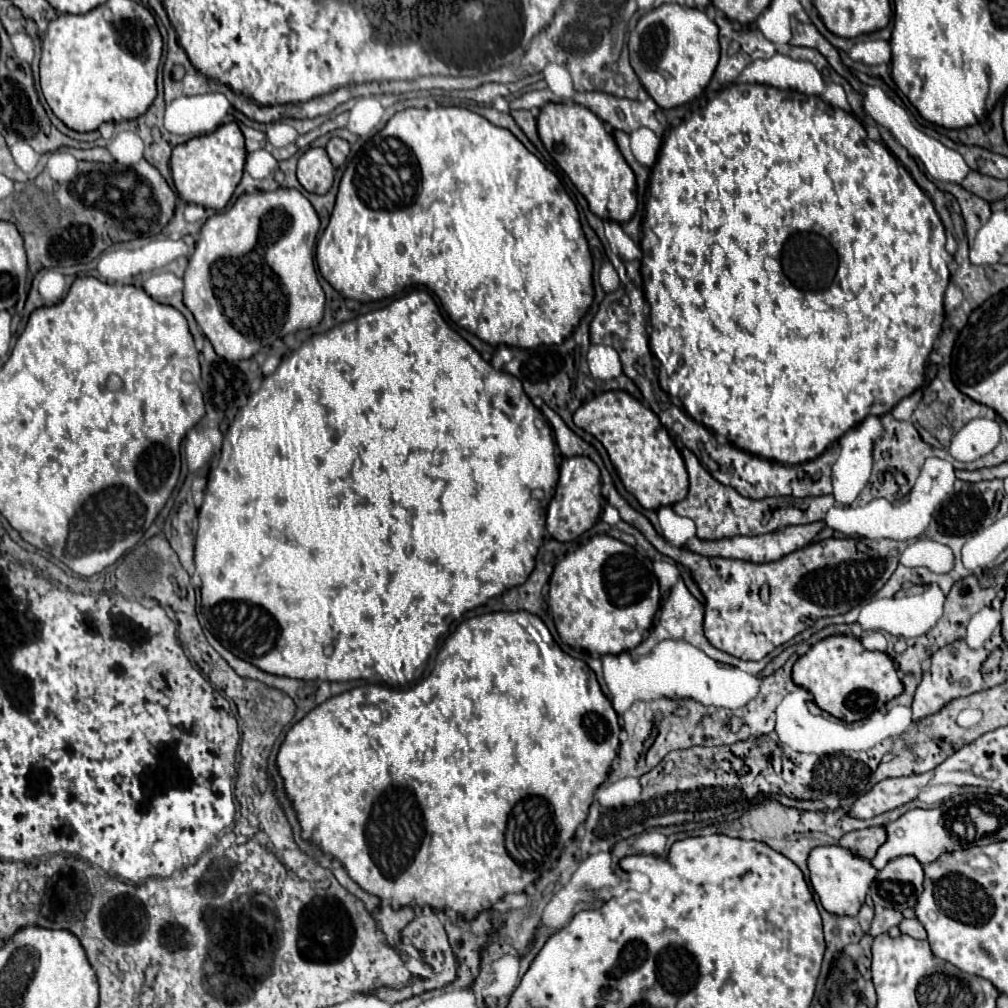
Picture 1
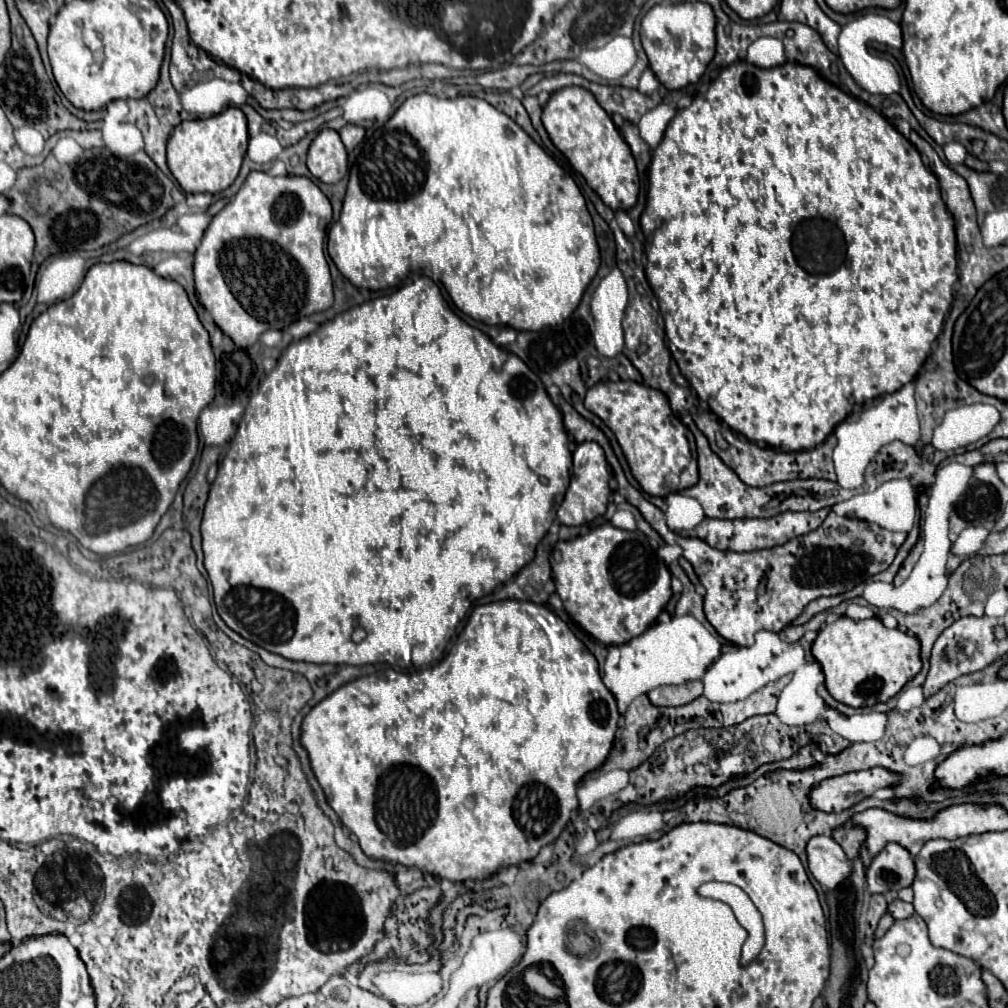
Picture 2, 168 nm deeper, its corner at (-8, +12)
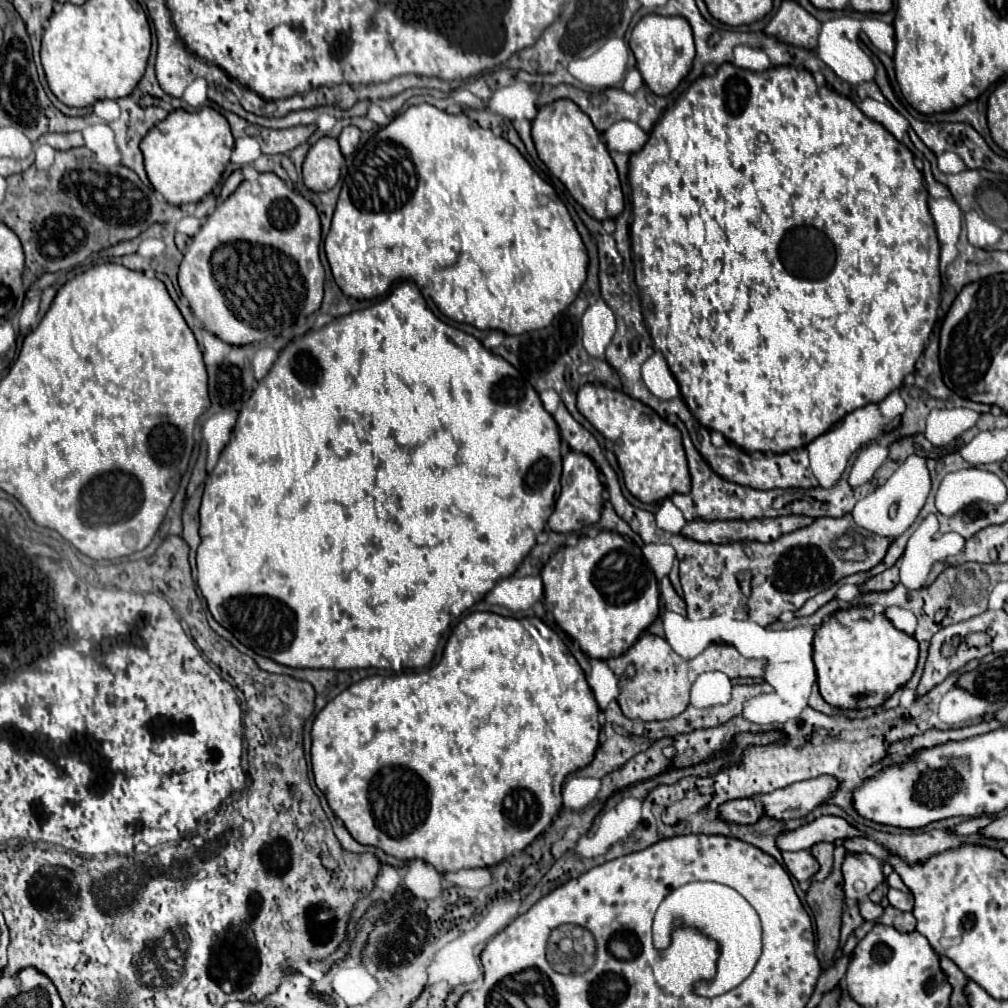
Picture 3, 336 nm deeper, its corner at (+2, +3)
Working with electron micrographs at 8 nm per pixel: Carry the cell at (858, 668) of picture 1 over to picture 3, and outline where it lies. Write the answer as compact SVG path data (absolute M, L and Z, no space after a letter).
M854 604L848 610L836 610L828 622L824 622L814 634L814 664L818 674L818 688L822 698L840 708L878 708L898 688L902 688L914 674L918 662L918 642L914 636L896 630L894 624L872 610L872 606Z

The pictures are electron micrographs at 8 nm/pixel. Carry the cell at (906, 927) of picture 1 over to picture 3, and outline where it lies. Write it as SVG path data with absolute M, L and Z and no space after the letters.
M862 898L862 900L858 902L858 908L860 908L860 916L862 916L864 920L870 920L870 922L878 920L878 918L882 916L882 910L884 910L880 904L874 904L874 902L868 900L868 898Z

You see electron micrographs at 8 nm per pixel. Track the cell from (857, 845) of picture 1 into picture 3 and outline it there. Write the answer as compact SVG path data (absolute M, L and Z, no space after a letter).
M818 842L818 844L814 844L814 846L810 848L810 854L812 854L812 856L818 860L818 864L820 864L820 870L814 874L812 880L822 882L822 880L830 874L830 870L832 870L832 850L834 850L834 844L830 844L830 842Z

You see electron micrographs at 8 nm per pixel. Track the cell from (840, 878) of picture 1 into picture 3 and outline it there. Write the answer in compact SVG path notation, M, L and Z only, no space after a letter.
M800 850L800 852L782 852L782 860L786 870L798 880L810 880L810 876L818 870L818 862L812 858L812 854L808 850Z

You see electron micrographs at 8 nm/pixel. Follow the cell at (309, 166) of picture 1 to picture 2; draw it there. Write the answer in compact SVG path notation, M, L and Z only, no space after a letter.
M322 129L310 143L306 165L318 181L338 183L348 171L348 155L340 135L332 129Z

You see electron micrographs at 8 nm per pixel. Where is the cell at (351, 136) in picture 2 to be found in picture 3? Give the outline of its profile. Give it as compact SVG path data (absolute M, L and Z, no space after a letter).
M346 126L344 130L342 130L342 134L340 134L340 138L338 138L338 142L340 142L340 148L342 148L342 154L344 156L350 156L354 150L356 150L356 146L358 146L358 142L360 142L360 128L356 128L356 126Z

